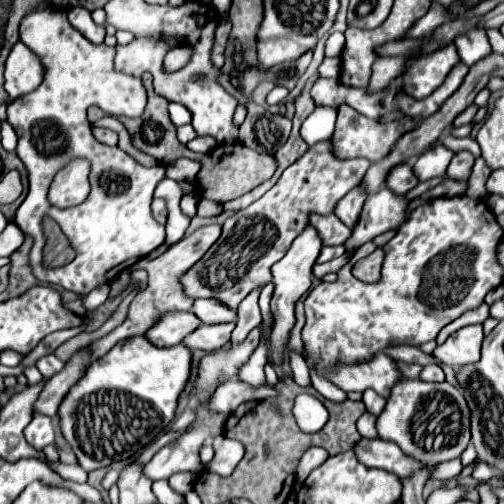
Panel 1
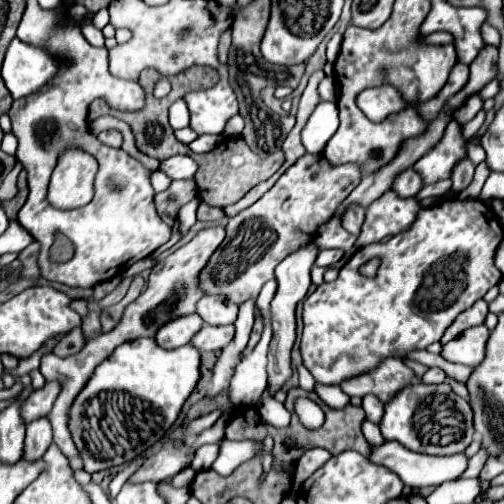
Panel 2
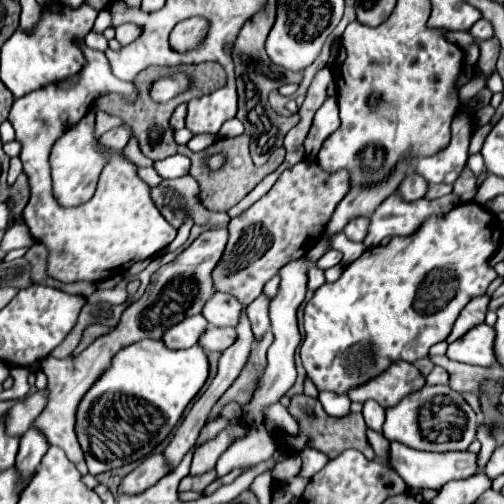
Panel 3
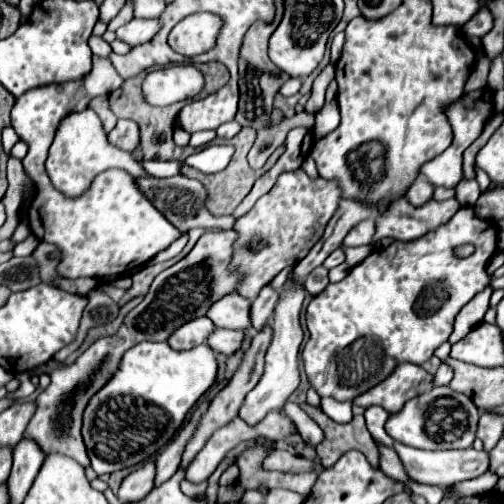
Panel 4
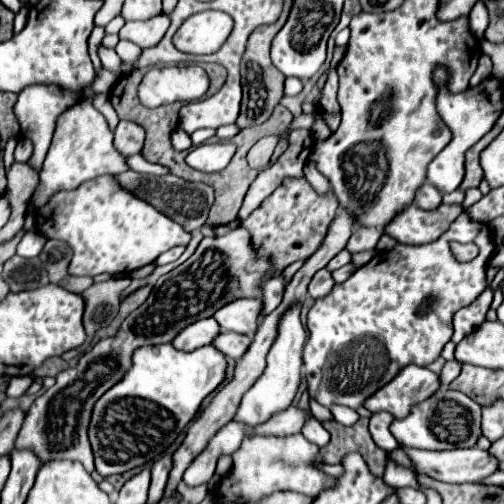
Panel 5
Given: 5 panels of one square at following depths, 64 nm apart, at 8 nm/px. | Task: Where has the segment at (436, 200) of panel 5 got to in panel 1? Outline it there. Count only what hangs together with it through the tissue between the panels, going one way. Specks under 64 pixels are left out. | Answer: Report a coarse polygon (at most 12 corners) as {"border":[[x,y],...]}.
{"border":[[400,164],[388,174],[386,186],[404,196],[418,178],[410,164]]}

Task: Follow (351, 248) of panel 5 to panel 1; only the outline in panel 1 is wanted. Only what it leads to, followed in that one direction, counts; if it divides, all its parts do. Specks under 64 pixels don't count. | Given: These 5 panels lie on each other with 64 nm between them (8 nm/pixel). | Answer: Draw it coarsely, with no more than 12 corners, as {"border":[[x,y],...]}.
{"border":[[354,188],[336,214],[348,228],[360,218],[366,194]]}

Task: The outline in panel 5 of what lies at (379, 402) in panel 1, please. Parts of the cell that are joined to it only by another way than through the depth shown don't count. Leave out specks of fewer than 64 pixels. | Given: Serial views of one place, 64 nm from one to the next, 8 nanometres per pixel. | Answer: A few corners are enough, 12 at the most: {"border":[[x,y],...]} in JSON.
{"border":[[372,414],[370,434],[386,452],[400,446],[390,432],[394,416]]}

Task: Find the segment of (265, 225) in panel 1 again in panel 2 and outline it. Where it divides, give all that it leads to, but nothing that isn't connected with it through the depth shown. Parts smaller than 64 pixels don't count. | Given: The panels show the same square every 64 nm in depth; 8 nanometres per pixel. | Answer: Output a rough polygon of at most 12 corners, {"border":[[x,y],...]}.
{"border":[[304,154],[230,218],[206,294],[256,300],[362,180]]}

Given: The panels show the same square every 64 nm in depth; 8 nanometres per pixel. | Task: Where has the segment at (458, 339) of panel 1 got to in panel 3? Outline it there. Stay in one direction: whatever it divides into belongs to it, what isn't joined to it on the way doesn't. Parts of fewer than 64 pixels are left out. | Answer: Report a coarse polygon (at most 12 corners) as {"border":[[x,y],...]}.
{"border":[[474,326],[448,346],[456,362],[494,366],[496,330]]}

